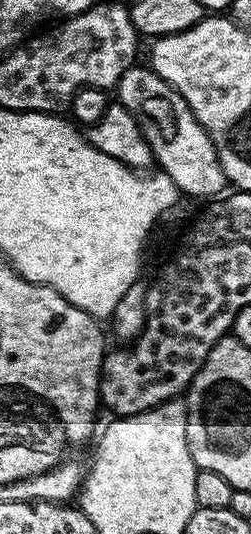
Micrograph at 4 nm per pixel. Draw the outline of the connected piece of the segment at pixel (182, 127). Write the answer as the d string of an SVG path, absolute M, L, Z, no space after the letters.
M136 63L121 75L117 86L118 104L124 105L135 117L143 137L149 143L154 164L169 179L173 179L180 194L191 197L214 198L224 192L225 178L217 151L209 135L195 118L195 113L185 99L165 79L161 79L150 67Z

